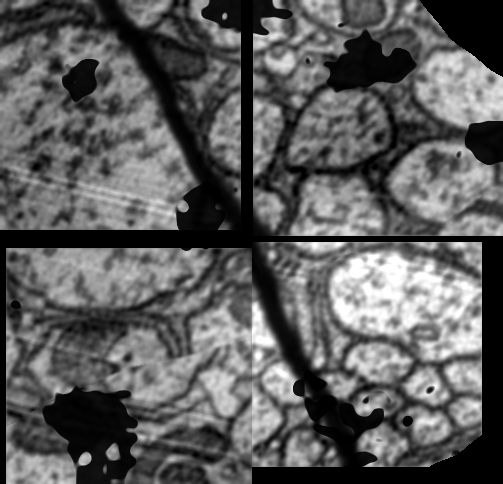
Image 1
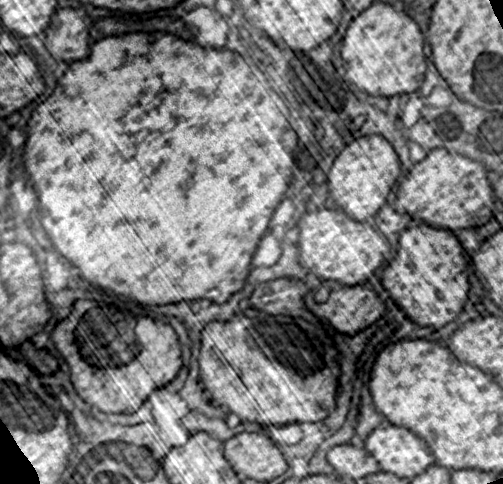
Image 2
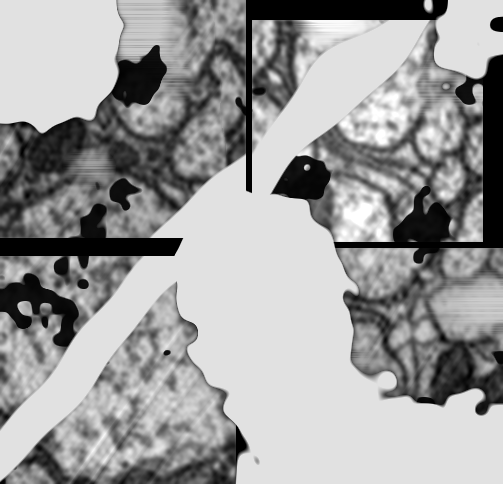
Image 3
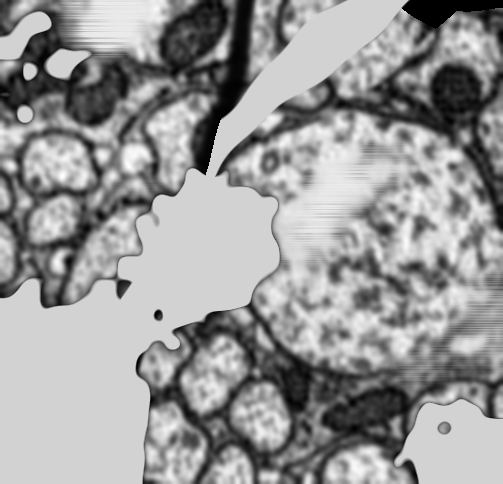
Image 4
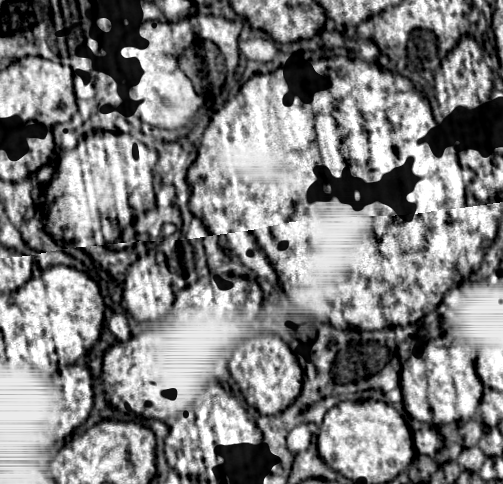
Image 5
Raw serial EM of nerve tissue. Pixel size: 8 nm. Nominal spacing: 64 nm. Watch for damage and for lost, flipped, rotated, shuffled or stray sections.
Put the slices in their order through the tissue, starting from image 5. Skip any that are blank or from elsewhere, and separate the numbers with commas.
5, 3, 1, 2, 4

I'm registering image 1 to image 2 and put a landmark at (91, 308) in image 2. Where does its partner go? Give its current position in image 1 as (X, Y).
(69, 331)

